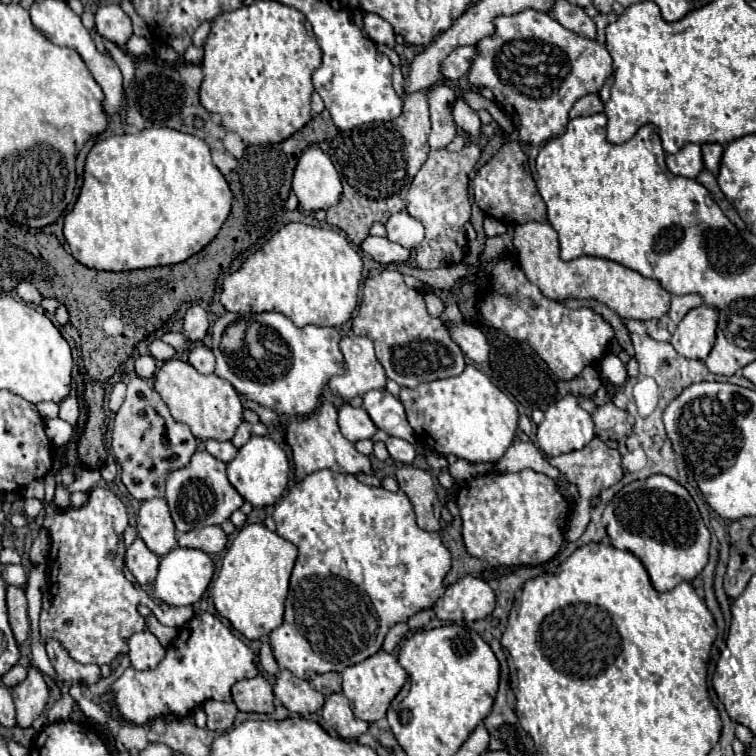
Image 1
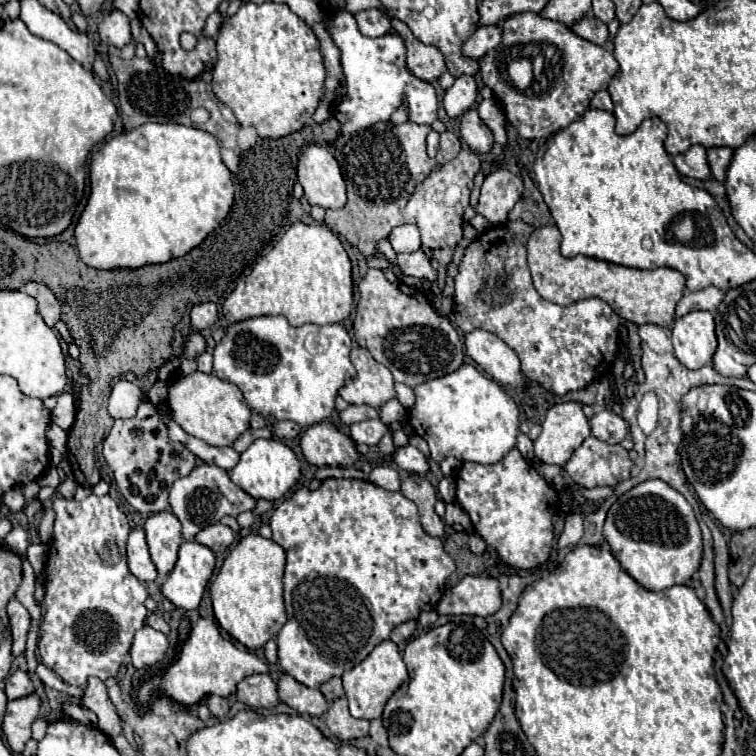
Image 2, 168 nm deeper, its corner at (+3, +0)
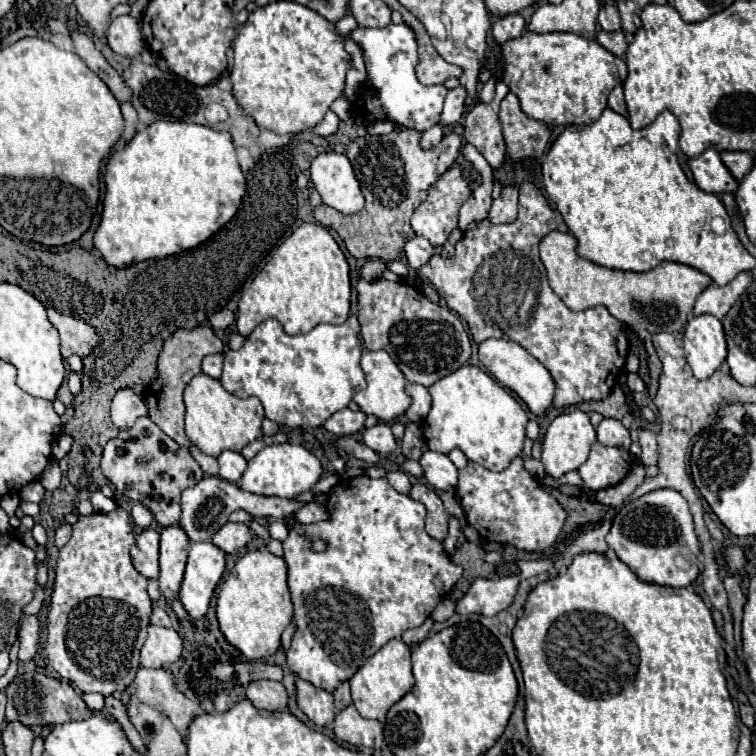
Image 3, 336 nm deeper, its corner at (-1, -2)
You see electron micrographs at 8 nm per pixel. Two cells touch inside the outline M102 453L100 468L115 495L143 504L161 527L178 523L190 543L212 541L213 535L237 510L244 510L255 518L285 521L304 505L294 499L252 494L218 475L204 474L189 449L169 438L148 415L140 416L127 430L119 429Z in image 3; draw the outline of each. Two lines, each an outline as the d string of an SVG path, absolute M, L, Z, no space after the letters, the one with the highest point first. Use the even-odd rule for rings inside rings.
M148 415L140 416L127 430L119 429L102 453L100 468L115 495L143 504L161 527L179 523L183 490L197 484L204 475L189 449L169 438Z
M204 474L197 484L183 490L180 498L181 515L178 524L185 530L190 543L208 542L212 541L213 535L225 525L229 516L237 510L244 510L255 518L285 521L288 517L294 516L303 505L304 503L294 501L294 499L252 494L252 492L241 490L236 483L226 482L218 475Z

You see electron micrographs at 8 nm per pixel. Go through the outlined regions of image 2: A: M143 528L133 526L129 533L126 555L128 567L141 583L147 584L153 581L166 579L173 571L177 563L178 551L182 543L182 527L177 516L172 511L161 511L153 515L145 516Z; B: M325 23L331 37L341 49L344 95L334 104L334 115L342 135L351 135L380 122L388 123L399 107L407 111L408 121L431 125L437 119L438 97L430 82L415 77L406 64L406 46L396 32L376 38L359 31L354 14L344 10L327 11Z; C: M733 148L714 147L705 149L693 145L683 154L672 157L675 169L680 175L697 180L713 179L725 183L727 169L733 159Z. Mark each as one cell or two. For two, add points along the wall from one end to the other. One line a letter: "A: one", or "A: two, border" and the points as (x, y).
A: two, border (143, 528), (150, 559), (156, 568), (159, 579)
B: one
C: two, border (706, 149), (709, 172), (712, 176)

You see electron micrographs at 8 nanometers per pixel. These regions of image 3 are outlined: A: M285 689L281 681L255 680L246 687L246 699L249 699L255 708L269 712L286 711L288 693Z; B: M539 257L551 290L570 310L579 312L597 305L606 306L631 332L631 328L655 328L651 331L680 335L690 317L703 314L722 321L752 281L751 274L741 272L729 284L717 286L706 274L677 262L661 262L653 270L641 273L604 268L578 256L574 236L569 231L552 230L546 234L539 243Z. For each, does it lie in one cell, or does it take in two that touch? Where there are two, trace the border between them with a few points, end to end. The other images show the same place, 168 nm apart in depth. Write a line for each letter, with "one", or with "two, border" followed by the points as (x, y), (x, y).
A: one
B: two, border (711, 282), (696, 297), (691, 311), (693, 315)

